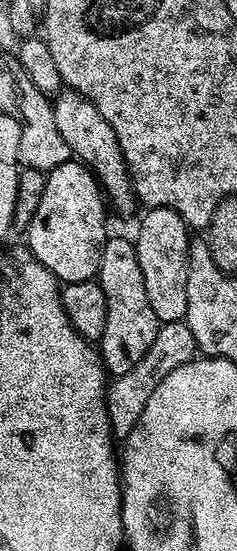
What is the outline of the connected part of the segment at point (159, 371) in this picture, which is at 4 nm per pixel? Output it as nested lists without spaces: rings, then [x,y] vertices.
[[[160,323],[156,328],[154,345],[146,349],[146,357],[134,365],[126,373],[115,376],[109,382],[106,398],[108,400],[108,420],[112,426],[113,436],[122,441],[138,425],[138,417],[142,417],[142,409],[150,401],[154,389],[162,385],[162,381],[169,373],[174,373],[182,365],[186,365],[191,359],[197,358],[198,348],[194,341],[194,333],[190,333],[187,323]]]

